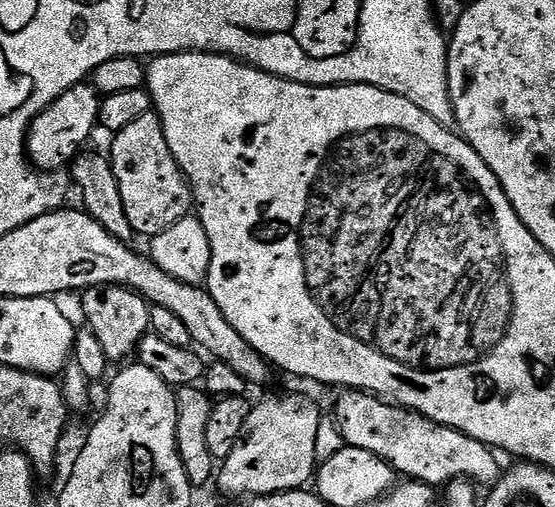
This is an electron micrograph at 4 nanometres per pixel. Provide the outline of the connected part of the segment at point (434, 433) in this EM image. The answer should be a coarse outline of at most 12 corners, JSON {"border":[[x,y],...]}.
{"border":[[345,392],[346,447],[438,488],[492,484],[490,447],[368,392]]}

